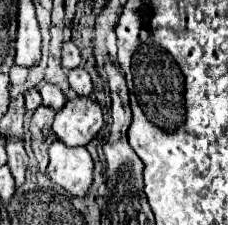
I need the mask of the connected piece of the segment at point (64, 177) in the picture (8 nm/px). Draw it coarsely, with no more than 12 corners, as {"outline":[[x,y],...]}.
{"outline":[[56,140],[48,178],[70,196],[88,196],[94,162],[86,148]]}

